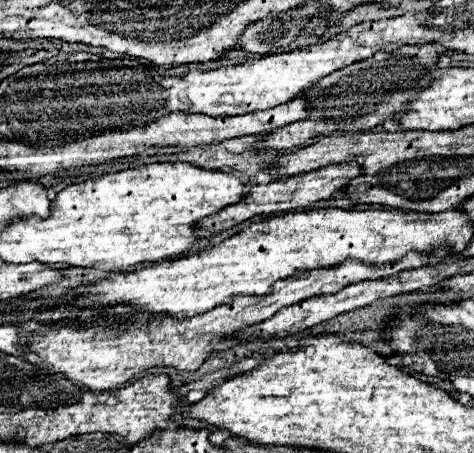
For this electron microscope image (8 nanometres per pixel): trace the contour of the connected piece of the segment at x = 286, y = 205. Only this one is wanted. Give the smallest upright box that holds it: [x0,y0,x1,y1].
[200,162,362,234]

